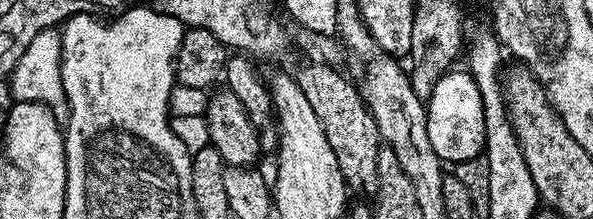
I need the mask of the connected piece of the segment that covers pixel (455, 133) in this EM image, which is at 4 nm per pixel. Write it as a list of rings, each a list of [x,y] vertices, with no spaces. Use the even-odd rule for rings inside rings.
[[[449,70],[434,84],[428,101],[431,113],[438,112],[436,120],[436,147],[438,157],[443,162],[467,160],[473,156],[483,155],[486,146],[484,130],[484,110],[480,102],[480,90],[470,76],[469,71]]]

